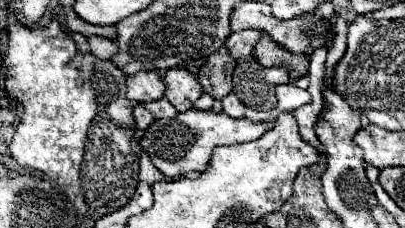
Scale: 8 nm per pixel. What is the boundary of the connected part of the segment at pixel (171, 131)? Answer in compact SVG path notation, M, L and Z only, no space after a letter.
M191 108L169 120L165 120L165 118L153 120L141 138L141 148L149 154L153 166L165 178L173 178L173 176L185 176L187 172L193 172L193 170L199 170L199 172L205 170L215 146L241 144L247 140L255 140L269 128L271 128L269 122L251 122L247 118L233 120L233 118L225 116L223 112L215 114L213 110L203 112L203 110Z

